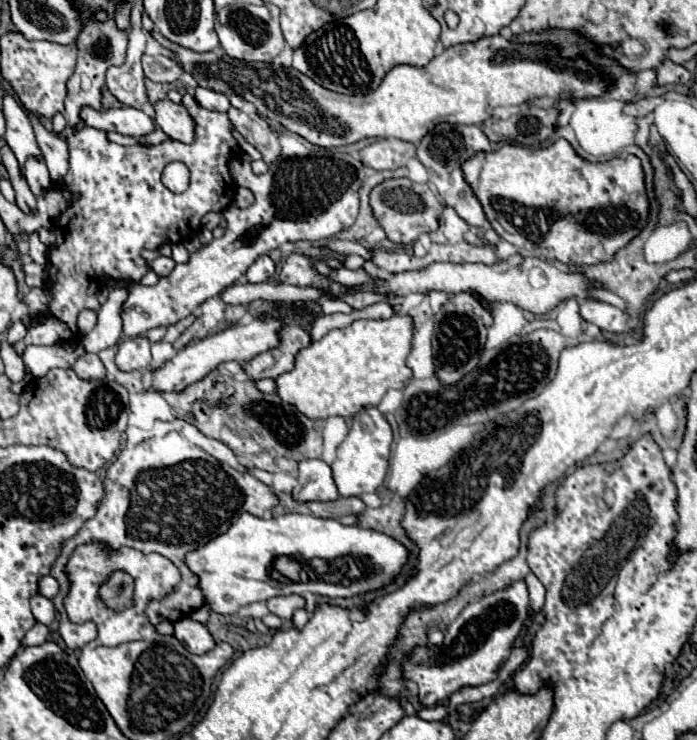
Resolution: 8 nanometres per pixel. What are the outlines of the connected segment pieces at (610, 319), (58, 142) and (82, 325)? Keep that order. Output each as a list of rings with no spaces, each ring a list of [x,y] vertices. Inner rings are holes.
[[[583,300],[579,306],[579,312],[587,322],[599,326],[601,330],[619,332],[619,334],[625,332],[625,324],[629,318],[619,308],[605,304],[605,302],[599,302],[599,300]]]
[[[29,112],[29,120],[31,120],[31,126],[35,130],[35,138],[37,138],[37,144],[41,148],[41,154],[47,162],[49,172],[51,172],[51,180],[59,182],[59,178],[63,178],[67,174],[67,154],[69,154],[67,144],[57,134],[45,130],[45,126],[41,124],[37,114]]]
[[[81,310],[81,312],[79,312],[77,326],[79,326],[79,332],[81,332],[83,336],[85,336],[95,324],[97,324],[97,312],[95,312],[95,310]]]

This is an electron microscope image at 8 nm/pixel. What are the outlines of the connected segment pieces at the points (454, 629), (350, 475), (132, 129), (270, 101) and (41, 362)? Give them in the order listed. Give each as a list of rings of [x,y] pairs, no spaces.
[[[513,582],[505,590],[497,590],[479,602],[467,604],[455,622],[447,628],[443,650],[435,646],[417,646],[413,656],[405,660],[403,674],[407,680],[417,682],[421,704],[435,706],[461,688],[493,682],[503,662],[509,658],[509,650],[513,648],[527,620],[527,606],[529,598],[523,582]]]
[[[363,408],[353,416],[351,430],[347,438],[337,448],[337,458],[331,464],[333,478],[341,496],[361,496],[365,492],[375,492],[387,474],[389,464],[389,448],[393,442],[393,430],[387,418],[379,412],[379,408]]]
[[[85,106],[81,110],[81,120],[83,124],[91,128],[97,128],[103,132],[119,132],[119,134],[133,136],[133,138],[149,134],[155,128],[153,120],[145,112],[131,108],[131,106],[109,108],[109,110],[93,110]]]
[[[153,32],[153,36],[171,48],[177,54],[177,60],[183,64],[183,70],[197,76],[199,86],[211,88],[215,92],[223,94],[241,94],[245,100],[253,102],[259,110],[259,114],[275,118],[281,122],[289,132],[295,132],[309,140],[315,146],[333,148],[333,146],[345,146],[355,144],[363,138],[399,138],[405,142],[417,144],[431,128],[435,128],[441,122],[449,124],[483,124],[497,106],[519,106],[525,104],[531,98],[553,98],[561,100],[561,94],[569,94],[569,98],[597,98],[609,92],[609,88],[615,84],[613,78],[607,78],[603,70],[595,68],[589,60],[583,56],[577,58],[563,58],[559,52],[559,46],[541,42],[541,44],[519,44],[505,40],[503,36],[487,36],[477,42],[469,44],[457,44],[451,48],[445,48],[439,56],[435,56],[427,66],[415,68],[415,66],[395,66],[381,86],[365,96],[345,96],[331,92],[319,84],[315,84],[309,76],[297,72],[295,68],[281,68],[265,62],[243,62],[233,60],[229,56],[217,56],[213,52],[193,52],[181,46],[171,44],[167,38],[163,38],[159,32]]]
[[[63,342],[55,346],[27,346],[23,352],[23,362],[35,378],[41,378],[53,368],[71,368],[83,352],[85,350],[81,342]]]

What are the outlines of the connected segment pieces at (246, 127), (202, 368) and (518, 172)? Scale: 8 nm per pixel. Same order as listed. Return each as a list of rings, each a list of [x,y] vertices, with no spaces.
[[[235,106],[229,108],[229,118],[231,118],[235,130],[263,154],[263,160],[267,164],[271,164],[279,156],[279,152],[281,152],[279,140],[271,132],[265,118],[261,118],[257,112],[245,114],[243,110],[239,110]]]
[[[255,318],[253,322],[245,324],[245,326],[237,326],[237,328],[227,328],[223,332],[217,332],[213,336],[207,336],[195,344],[185,346],[183,350],[177,352],[177,356],[173,356],[171,360],[167,360],[161,368],[157,368],[153,372],[153,380],[151,380],[151,390],[153,392],[165,392],[165,390],[175,390],[181,392],[185,390],[189,384],[201,380],[203,376],[207,376],[211,370],[217,368],[217,364],[227,362],[227,360],[237,360],[237,362],[247,362],[253,356],[271,350],[279,344],[277,338],[277,330],[279,330],[281,322],[275,318]]]
[[[567,140],[539,150],[503,144],[493,152],[479,152],[461,166],[465,182],[471,186],[475,198],[483,206],[491,228],[521,254],[535,254],[563,264],[601,264],[609,262],[613,254],[629,244],[633,236],[647,222],[647,196],[643,186],[641,162],[635,156],[613,158],[607,162],[585,162],[579,158]]]

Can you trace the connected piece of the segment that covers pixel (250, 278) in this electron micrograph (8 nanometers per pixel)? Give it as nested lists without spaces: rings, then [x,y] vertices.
[[[267,254],[259,256],[253,262],[253,266],[247,270],[245,278],[247,278],[247,282],[269,282],[269,280],[273,280],[275,278],[275,264],[273,264],[273,260]]]

